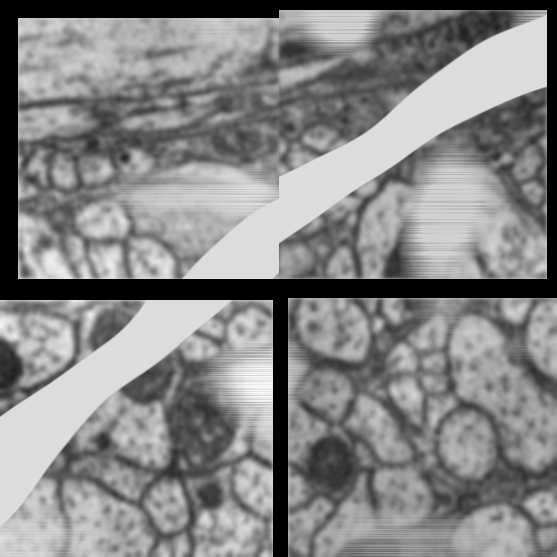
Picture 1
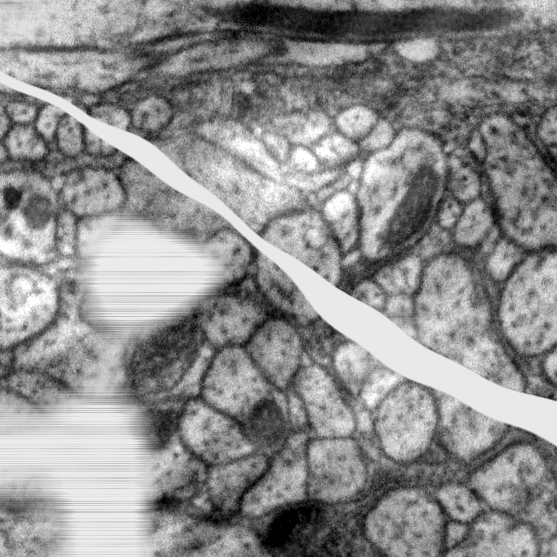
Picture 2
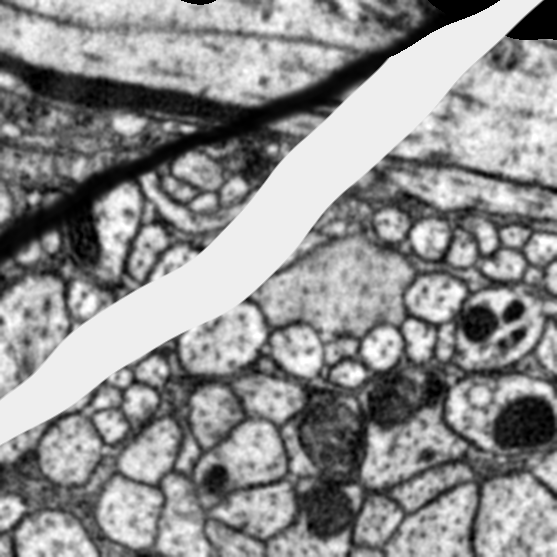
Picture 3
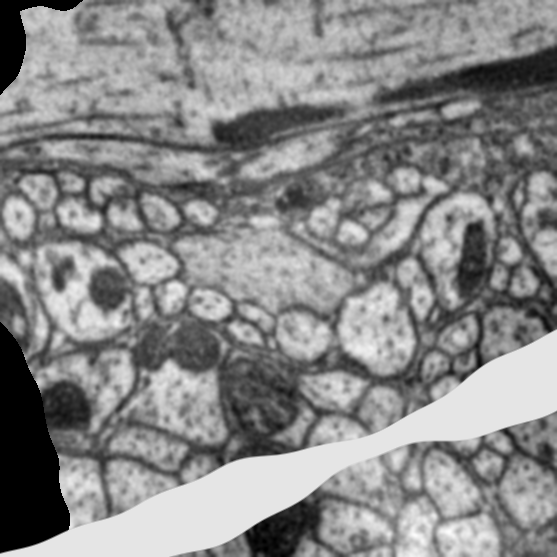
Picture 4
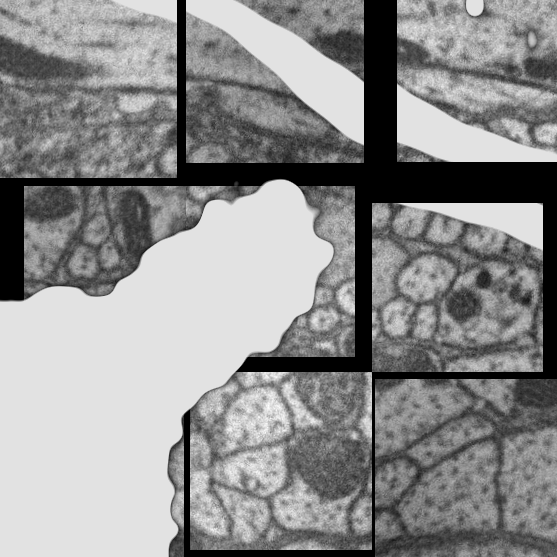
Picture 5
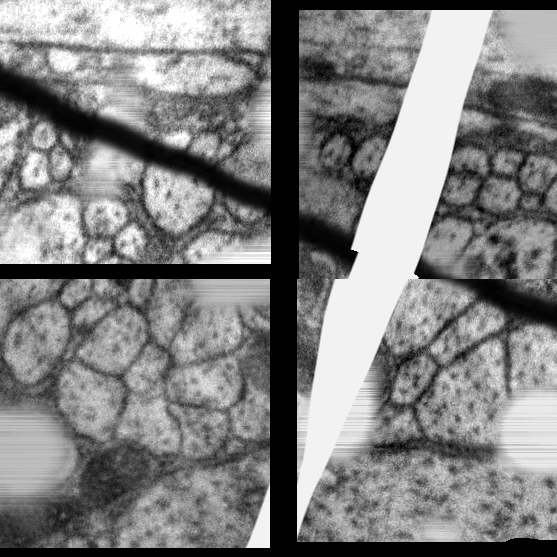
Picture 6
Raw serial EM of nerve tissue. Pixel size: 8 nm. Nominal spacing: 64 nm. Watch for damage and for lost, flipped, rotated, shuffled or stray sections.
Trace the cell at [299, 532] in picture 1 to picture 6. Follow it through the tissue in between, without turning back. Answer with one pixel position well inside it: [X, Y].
[203, 432]

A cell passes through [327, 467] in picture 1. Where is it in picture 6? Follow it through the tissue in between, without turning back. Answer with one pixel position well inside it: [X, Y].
[212, 325]

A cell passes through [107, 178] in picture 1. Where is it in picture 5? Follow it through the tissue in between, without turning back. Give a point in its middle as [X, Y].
[409, 222]

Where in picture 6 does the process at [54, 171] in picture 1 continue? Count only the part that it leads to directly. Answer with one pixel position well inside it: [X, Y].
[462, 190]

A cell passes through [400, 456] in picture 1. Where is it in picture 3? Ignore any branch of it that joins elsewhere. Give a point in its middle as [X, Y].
[151, 454]

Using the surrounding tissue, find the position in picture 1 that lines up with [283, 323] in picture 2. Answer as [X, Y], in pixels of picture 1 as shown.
[334, 367]

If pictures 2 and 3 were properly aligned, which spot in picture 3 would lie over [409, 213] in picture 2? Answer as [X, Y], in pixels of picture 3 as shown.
[89, 242]

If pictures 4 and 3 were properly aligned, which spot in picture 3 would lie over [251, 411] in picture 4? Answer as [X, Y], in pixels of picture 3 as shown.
[336, 450]

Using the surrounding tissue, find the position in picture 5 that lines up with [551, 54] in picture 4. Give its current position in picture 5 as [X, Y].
[22, 51]

